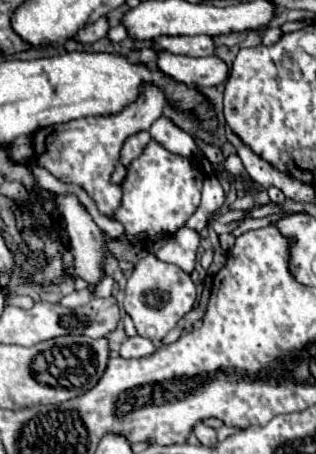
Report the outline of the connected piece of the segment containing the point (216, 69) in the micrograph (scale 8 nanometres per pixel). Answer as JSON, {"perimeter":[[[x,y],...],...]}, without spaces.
{"perimeter":[[[163,52],[157,60],[157,68],[179,82],[195,86],[219,86],[227,78],[227,64],[219,56],[191,58]]]}

